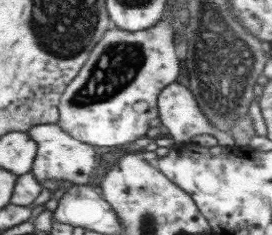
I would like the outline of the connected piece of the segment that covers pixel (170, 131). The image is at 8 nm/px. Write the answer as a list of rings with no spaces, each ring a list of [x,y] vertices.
[[[167,84],[157,96],[157,116],[163,133],[173,138],[174,143],[185,143],[197,134],[210,134],[220,146],[232,146],[229,132],[218,130],[202,114],[197,100],[186,86]]]

